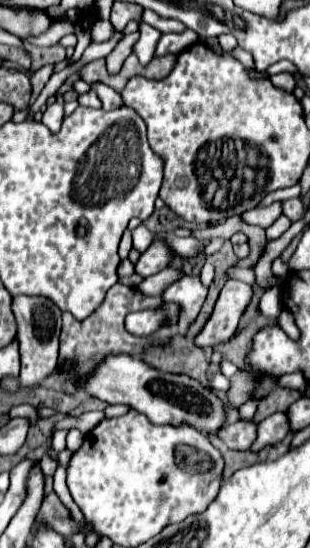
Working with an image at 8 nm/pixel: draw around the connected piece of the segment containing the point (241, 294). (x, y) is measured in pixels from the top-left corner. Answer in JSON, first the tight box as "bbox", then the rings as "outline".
{"bbox":[195,279,251,345],"outline":[[[229,279],[219,293],[219,299],[213,307],[211,319],[203,325],[203,331],[195,337],[197,345],[219,345],[227,341],[239,327],[239,319],[251,299],[251,287],[243,281]]]}

